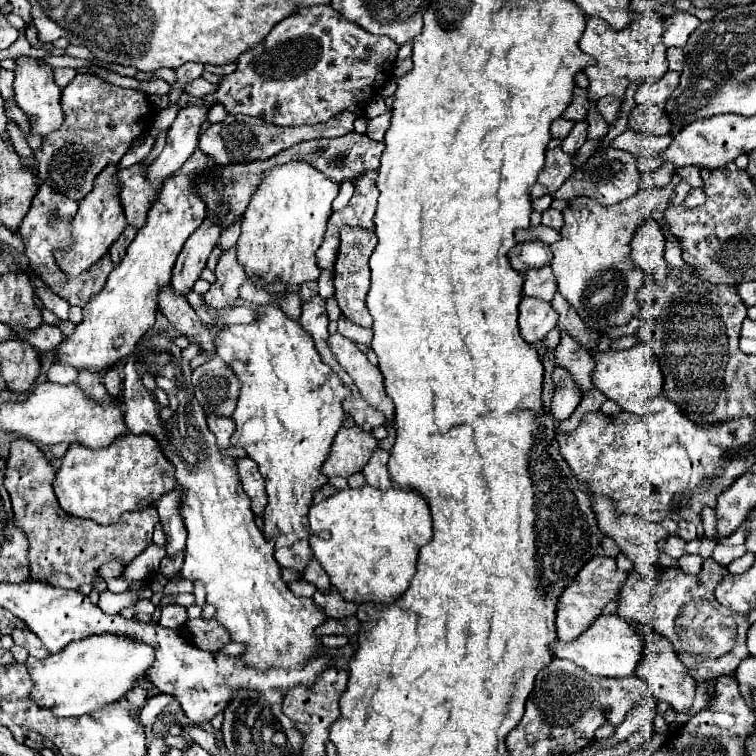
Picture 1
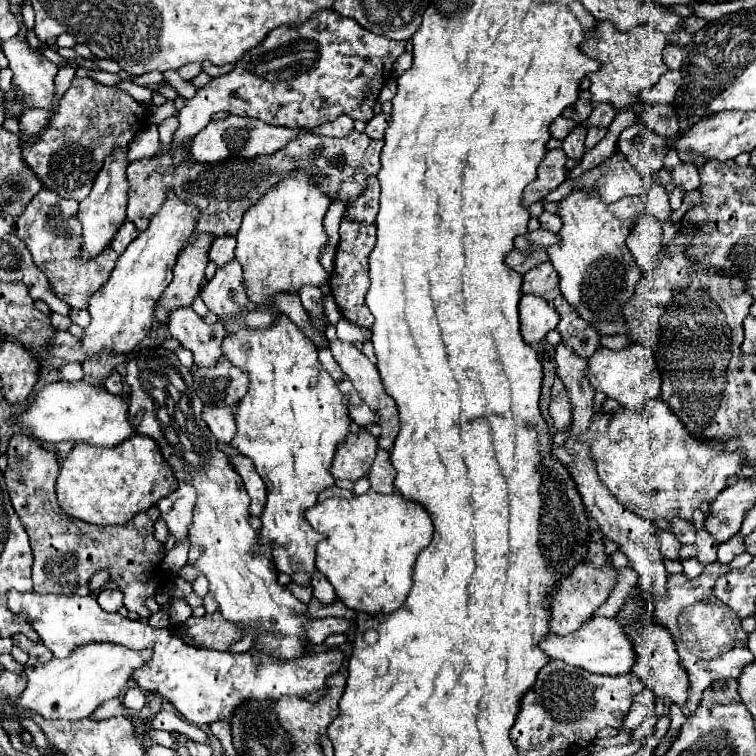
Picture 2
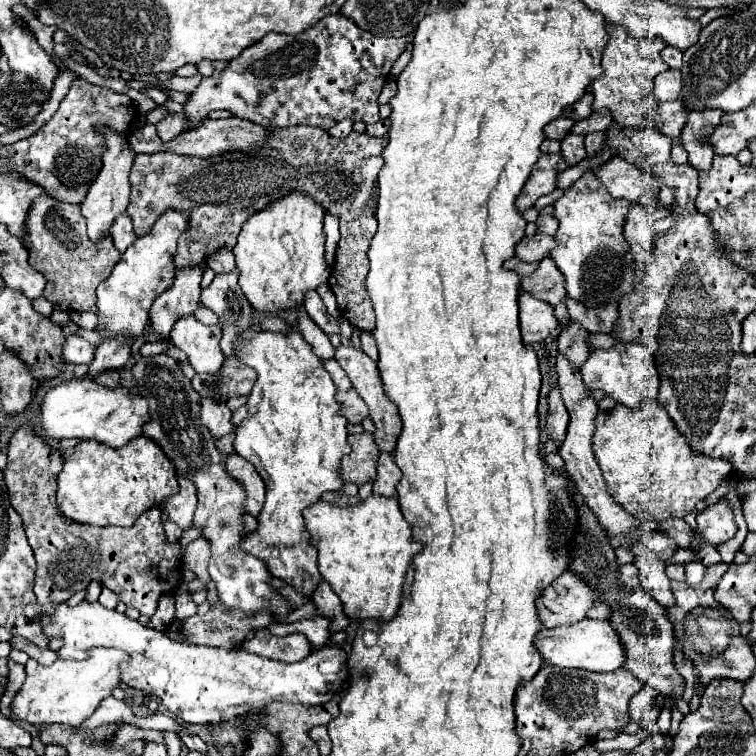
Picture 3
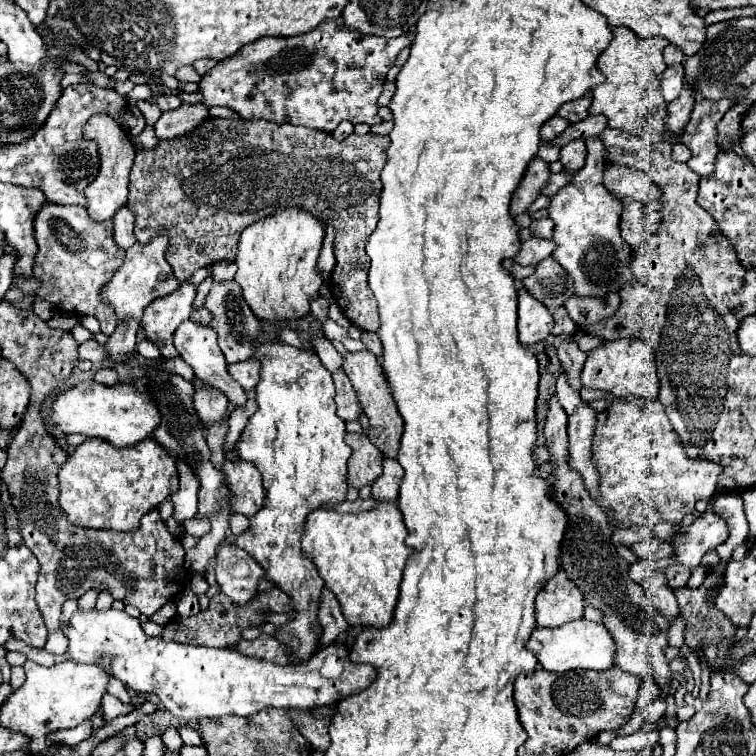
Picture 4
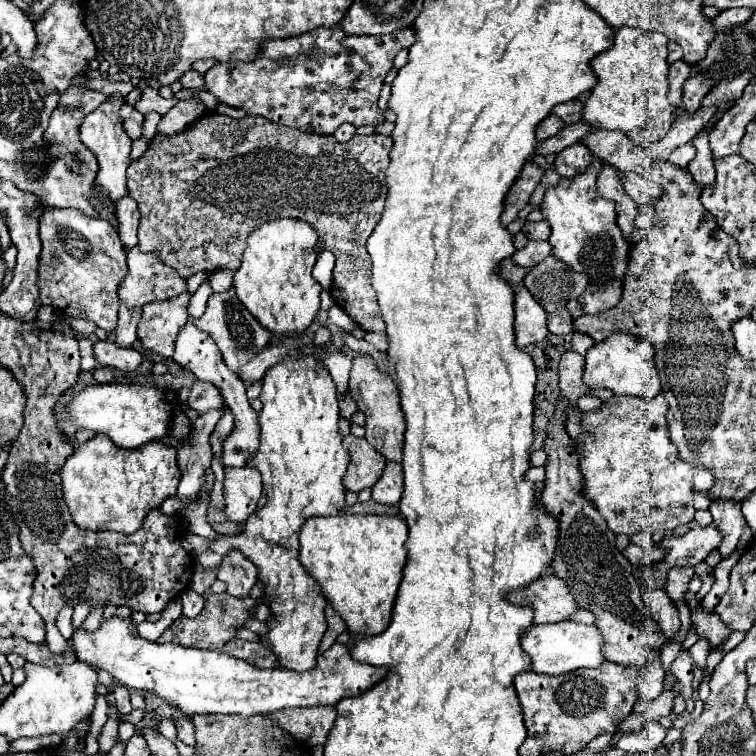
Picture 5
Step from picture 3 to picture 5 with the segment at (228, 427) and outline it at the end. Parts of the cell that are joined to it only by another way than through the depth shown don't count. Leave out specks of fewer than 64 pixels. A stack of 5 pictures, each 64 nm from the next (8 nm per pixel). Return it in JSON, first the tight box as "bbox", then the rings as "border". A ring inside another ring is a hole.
{"bbox":[188,380,224,414],"border":[[[194,380],[192,388],[190,388],[190,394],[188,394],[188,406],[192,410],[196,410],[198,414],[204,414],[206,410],[220,408],[222,404],[224,404],[224,400],[220,396],[220,390],[214,384]]]}

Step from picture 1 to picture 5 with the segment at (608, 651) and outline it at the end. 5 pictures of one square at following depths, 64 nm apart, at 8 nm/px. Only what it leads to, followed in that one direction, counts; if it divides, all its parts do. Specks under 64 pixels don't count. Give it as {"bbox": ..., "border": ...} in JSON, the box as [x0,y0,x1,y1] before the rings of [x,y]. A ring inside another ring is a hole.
{"bbox":[522,620,604,676],"border":[[[570,620],[546,624],[546,626],[532,624],[522,634],[522,644],[524,644],[524,650],[532,658],[530,670],[536,674],[558,676],[558,674],[566,674],[566,672],[572,672],[578,668],[598,668],[604,662],[604,656],[600,652],[598,628],[586,626],[586,624],[576,624]]]}

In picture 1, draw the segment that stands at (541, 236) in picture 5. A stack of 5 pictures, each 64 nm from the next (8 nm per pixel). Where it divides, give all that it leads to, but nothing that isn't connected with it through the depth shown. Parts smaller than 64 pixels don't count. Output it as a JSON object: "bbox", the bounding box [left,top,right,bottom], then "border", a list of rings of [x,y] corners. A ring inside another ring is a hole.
{"bbox":[542,208,564,230],"border":[[[552,208],[544,210],[544,212],[542,212],[542,224],[544,224],[544,226],[548,226],[548,228],[554,228],[554,230],[560,230],[560,228],[564,226],[562,212],[552,210]]]}

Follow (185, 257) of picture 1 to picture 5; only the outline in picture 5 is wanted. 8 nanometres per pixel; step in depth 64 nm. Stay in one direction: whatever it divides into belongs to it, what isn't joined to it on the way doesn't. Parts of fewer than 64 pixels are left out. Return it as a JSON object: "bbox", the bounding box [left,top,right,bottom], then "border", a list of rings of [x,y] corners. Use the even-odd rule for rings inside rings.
{"bbox":[138,294,190,358],"border":[[[182,294],[166,302],[150,302],[150,306],[142,308],[138,340],[146,352],[160,354],[162,358],[172,356],[178,330],[182,330],[188,320],[188,302],[190,296]]]}

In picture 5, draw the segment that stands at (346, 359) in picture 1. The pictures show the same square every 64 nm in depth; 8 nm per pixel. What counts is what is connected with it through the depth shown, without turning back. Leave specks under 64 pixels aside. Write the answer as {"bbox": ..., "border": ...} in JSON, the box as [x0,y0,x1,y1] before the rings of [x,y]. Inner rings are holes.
{"bbox":[350,356,406,462],"border":[[[372,356],[354,358],[352,370],[350,370],[350,396],[356,400],[358,410],[366,416],[366,440],[386,458],[392,462],[402,460],[402,448],[404,448],[404,430],[406,420],[400,406],[400,394],[398,386],[392,382],[392,378],[384,372],[380,372],[372,360]]]}

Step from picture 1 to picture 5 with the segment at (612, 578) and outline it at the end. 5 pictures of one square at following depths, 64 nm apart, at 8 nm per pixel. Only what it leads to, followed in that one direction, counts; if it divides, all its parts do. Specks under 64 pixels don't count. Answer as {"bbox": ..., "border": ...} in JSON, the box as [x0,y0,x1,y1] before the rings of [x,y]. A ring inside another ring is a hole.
{"bbox":[508,574,578,624],"border":[[[554,574],[538,578],[530,586],[526,586],[526,590],[510,592],[508,602],[532,606],[534,624],[562,622],[578,610],[578,604],[568,586],[564,584],[564,580],[554,578]]]}

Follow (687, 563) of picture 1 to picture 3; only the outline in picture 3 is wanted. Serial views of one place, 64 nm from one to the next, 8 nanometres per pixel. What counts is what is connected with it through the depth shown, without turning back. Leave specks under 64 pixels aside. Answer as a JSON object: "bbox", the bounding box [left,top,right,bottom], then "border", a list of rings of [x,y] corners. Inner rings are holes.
{"bbox":[686,562,704,584],"border":[[[688,562],[686,564],[686,582],[688,584],[698,584],[704,578],[704,566],[700,562]]]}

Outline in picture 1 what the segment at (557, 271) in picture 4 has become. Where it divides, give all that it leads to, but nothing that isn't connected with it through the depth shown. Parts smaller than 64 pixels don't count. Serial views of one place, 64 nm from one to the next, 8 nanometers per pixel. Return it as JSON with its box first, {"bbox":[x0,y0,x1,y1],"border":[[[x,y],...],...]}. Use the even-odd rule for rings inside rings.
{"bbox":[524,266,556,302],"border":[[[550,266],[538,268],[538,270],[528,270],[524,274],[524,296],[534,296],[540,300],[550,302],[554,292],[556,292],[556,278],[552,274]]]}

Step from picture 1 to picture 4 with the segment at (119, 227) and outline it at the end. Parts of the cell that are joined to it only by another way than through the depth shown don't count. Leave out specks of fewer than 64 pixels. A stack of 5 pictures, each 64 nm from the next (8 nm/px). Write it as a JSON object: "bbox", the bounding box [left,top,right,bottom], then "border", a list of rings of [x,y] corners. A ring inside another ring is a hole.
{"bbox":[84,114,136,222],"border":[[[94,114],[90,118],[90,122],[86,122],[84,138],[90,138],[92,142],[96,142],[98,154],[100,154],[100,172],[98,172],[96,180],[84,190],[86,200],[88,200],[86,210],[92,220],[98,220],[98,222],[110,220],[116,214],[116,210],[120,206],[124,206],[128,200],[128,174],[134,164],[136,152],[134,152],[134,146],[130,142],[128,134],[124,132],[124,128],[106,114]]]}

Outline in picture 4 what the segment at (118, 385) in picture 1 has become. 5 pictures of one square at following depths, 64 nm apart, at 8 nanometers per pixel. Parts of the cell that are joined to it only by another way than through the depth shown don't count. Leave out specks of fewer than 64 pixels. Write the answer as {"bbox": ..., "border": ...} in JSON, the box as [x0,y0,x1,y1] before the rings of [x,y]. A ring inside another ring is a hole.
{"bbox":[94,368,118,384],"border":[[[98,368],[94,374],[94,380],[100,384],[116,384],[118,382],[118,374],[114,368]]]}

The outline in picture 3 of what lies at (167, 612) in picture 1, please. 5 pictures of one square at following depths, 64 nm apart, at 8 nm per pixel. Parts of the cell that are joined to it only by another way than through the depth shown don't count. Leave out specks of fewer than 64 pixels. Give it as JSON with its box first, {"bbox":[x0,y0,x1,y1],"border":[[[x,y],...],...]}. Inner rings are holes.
{"bbox":[176,592,196,620],"border":[[[184,592],[184,594],[178,594],[176,596],[176,618],[178,620],[184,620],[192,614],[196,614],[196,602],[192,600],[192,594],[190,592]]]}

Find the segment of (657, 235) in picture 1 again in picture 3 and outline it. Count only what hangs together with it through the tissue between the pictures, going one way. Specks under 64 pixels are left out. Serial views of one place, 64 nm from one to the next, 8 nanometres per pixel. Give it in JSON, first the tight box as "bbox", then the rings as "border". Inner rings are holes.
{"bbox":[624,202,656,260],"border":[[[640,202],[632,204],[628,214],[626,214],[626,224],[624,224],[624,238],[630,244],[630,250],[634,254],[636,260],[642,260],[644,256],[650,254],[652,248],[652,240],[656,236],[654,232],[654,222],[650,212],[646,212],[648,208],[644,208]]]}

